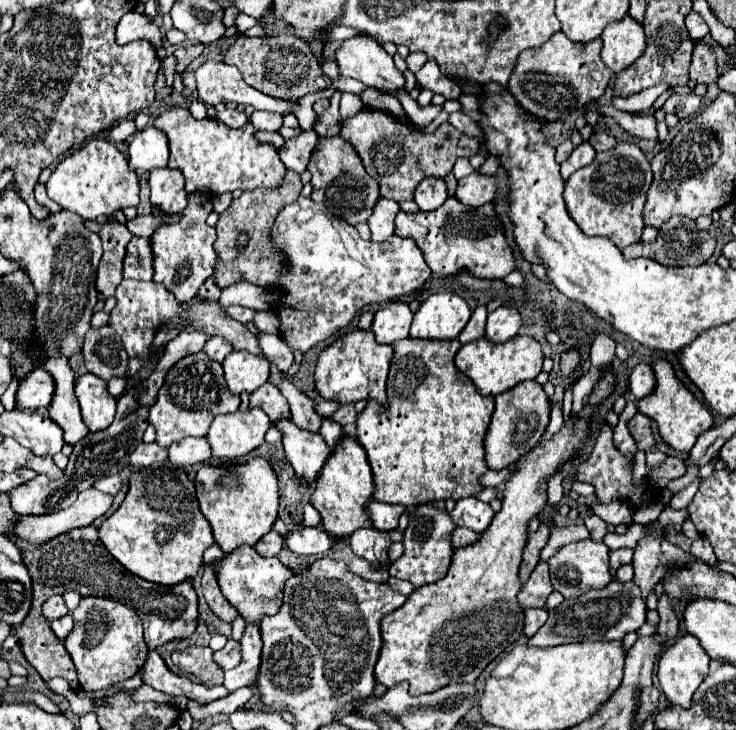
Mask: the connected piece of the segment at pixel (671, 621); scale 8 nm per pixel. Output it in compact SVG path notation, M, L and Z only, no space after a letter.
M662 593L658 599L658 615L660 615L660 623L658 623L656 633L660 635L660 639L662 641L674 639L674 635L678 633L678 617L676 617L666 593Z

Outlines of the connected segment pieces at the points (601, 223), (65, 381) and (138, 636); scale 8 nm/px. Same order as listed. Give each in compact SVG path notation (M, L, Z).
M620 141L614 149L598 153L590 165L570 175L564 189L566 209L586 235L608 237L618 249L624 249L642 235L642 207L650 183L652 171L642 149L634 143Z
M58 353L58 355L46 359L42 355L42 359L38 359L38 365L46 373L50 373L54 379L54 397L48 407L50 419L62 427L64 441L74 445L76 441L80 441L88 433L88 427L82 421L80 407L78 407L78 401L74 395L76 375L68 363L68 357Z
M82 597L72 617L74 629L66 637L64 647L78 669L78 681L84 691L110 689L132 677L146 663L148 647L142 637L142 619L134 609L104 597Z

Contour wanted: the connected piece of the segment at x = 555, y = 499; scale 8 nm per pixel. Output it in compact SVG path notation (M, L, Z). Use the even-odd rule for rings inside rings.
M563 465L560 466L558 471L549 479L547 495L548 502L552 503L552 506L559 504L563 497Z

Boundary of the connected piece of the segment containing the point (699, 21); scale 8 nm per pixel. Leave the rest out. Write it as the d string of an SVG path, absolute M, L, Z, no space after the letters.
M690 11L690 13L686 15L686 29L688 29L688 33L690 33L690 37L692 37L694 41L702 39L702 37L708 33L708 25L706 25L704 19L702 19L698 13L694 13L694 11Z

